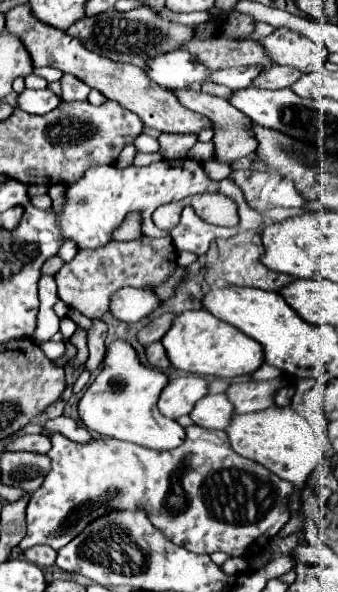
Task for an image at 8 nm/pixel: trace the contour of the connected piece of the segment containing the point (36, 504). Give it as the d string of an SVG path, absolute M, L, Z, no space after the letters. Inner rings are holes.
M190 426L186 432L188 438L184 444L166 452L114 438L76 444L58 432L52 434L52 452L48 452L52 456L52 470L44 484L30 496L26 506L28 534L18 544L20 550L36 544L60 550L90 522L106 516L106 512L142 510L166 538L190 552L250 556L252 542L254 554L262 552L264 542L268 544L290 518L288 498L294 492L292 484L268 472L262 464L238 456L230 448L224 430ZM174 472L180 472L186 480L186 512L178 514L166 508Z

